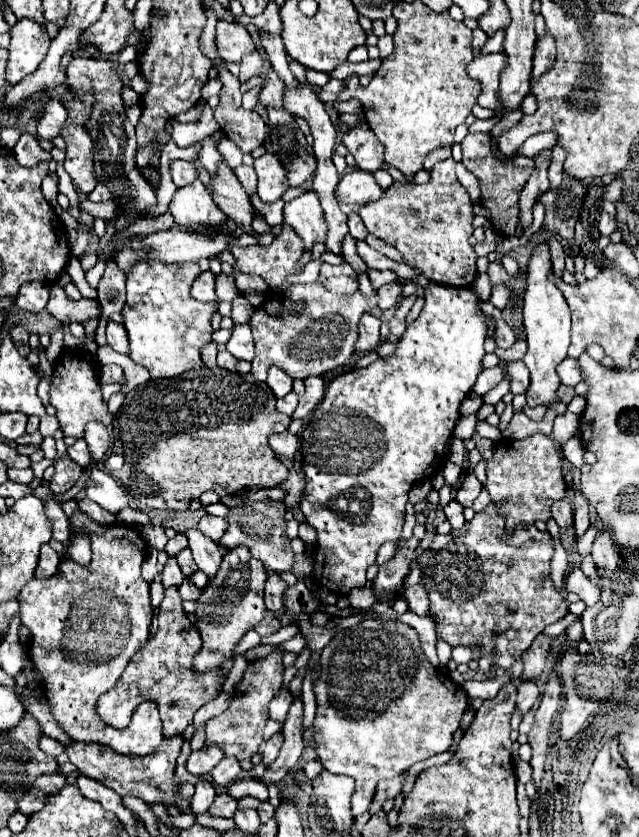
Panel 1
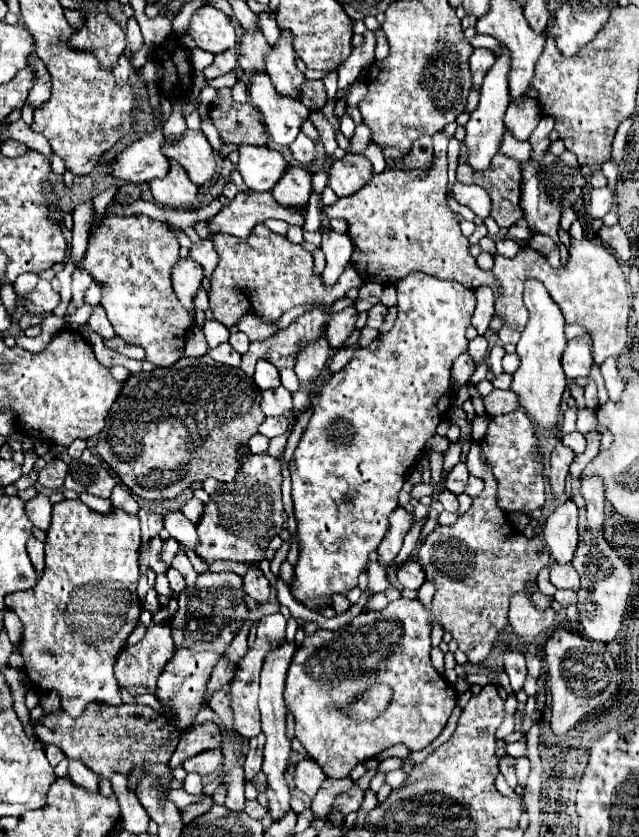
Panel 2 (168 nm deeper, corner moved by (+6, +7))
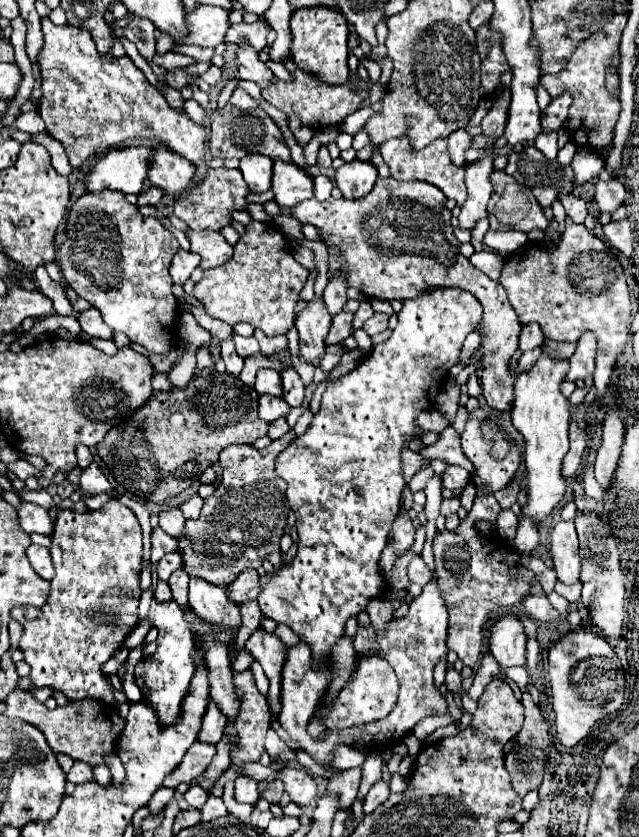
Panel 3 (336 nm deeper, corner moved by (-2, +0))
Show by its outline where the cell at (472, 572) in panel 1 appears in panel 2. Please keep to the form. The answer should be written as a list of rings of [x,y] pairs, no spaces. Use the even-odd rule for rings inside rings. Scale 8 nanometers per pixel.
[[[474,443],[470,447],[466,465],[472,475],[484,479],[484,491],[474,497],[470,511],[460,515],[454,525],[438,525],[428,535],[428,539],[418,547],[418,563],[422,565],[426,579],[436,587],[434,601],[432,601],[434,619],[444,627],[444,631],[452,633],[454,641],[458,643],[458,649],[466,653],[470,663],[482,663],[492,653],[498,635],[508,627],[508,603],[510,603],[512,595],[516,595],[520,591],[526,593],[538,609],[548,609],[552,605],[554,597],[544,595],[540,591],[528,593],[528,583],[534,583],[540,569],[550,565],[550,553],[540,535],[534,535],[528,539],[518,529],[512,529],[506,513],[496,505],[498,483],[496,483],[494,475],[486,469],[478,443]]]

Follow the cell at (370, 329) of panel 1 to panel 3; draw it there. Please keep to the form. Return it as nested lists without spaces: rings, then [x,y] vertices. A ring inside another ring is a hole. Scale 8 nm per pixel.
[[[340,312],[332,318],[332,324],[330,324],[330,330],[328,330],[328,336],[326,336],[326,344],[338,344],[342,342],[344,338],[352,336],[352,312]]]

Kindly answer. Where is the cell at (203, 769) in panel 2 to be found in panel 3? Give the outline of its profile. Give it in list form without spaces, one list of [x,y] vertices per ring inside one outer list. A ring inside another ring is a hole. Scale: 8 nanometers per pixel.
[[[194,742],[192,748],[188,748],[188,752],[184,754],[182,762],[164,778],[162,786],[176,790],[180,784],[190,784],[196,776],[200,776],[208,768],[214,754],[216,748],[212,748],[212,744]]]

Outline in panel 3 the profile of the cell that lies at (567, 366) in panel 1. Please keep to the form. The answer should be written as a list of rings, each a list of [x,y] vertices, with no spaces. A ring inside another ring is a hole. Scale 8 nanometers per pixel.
[[[584,332],[578,340],[576,352],[570,356],[570,370],[566,380],[574,382],[578,378],[586,378],[594,374],[594,356],[596,356],[596,338],[592,332]]]

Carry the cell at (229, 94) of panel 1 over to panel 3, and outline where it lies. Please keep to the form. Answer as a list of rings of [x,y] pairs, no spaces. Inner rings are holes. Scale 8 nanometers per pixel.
[[[226,104],[224,108],[216,110],[216,118],[210,118],[210,136],[208,136],[208,148],[214,158],[244,158],[246,154],[264,154],[270,158],[280,158],[284,162],[290,160],[290,148],[284,142],[282,132],[272,122],[272,118],[266,114],[262,118],[262,112],[250,110],[246,116],[244,110],[234,108],[232,104]],[[256,112],[256,114],[254,114]]]

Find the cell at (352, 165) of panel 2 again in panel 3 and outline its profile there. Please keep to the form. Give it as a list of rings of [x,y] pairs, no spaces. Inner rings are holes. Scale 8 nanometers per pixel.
[[[352,160],[336,170],[336,186],[342,190],[344,198],[356,200],[366,196],[378,178],[378,170],[372,162]]]

